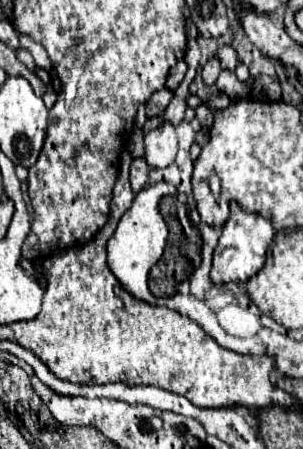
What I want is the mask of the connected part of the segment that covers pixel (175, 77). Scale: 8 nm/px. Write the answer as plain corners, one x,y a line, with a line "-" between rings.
181,59
181,61
169,71
169,77
167,77
167,89
175,91
177,85
181,83
181,79
185,77
185,73
187,73
187,63

